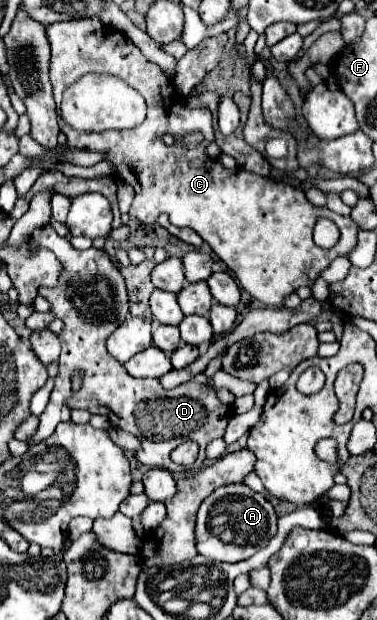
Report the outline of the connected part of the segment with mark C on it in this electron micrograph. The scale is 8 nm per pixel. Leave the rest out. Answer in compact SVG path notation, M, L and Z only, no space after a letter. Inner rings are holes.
M82 18L70 22L54 22L48 26L52 46L50 82L54 86L57 107L66 86L74 84L86 72L108 72L136 88L148 104L148 116L138 128L108 130L100 134L76 132L58 120L60 130L68 138L68 146L76 150L104 152L106 162L114 164L112 178L134 188L130 216L142 224L154 224L166 212L174 226L192 228L216 252L216 256L236 274L242 288L268 306L284 306L284 296L300 286L312 286L320 272L338 256L346 256L358 242L358 224L348 216L338 216L328 208L314 208L302 190L274 182L248 170L226 170L218 160L206 154L206 146L214 140L212 114L208 108L188 108L186 100L174 90L172 80L158 64L144 58L138 46L124 34L108 28L100 18ZM200 130L204 142L192 150L182 146L166 146L160 138L170 132L184 136ZM318 218L328 218L340 228L340 240L332 248L320 248L312 240Z

